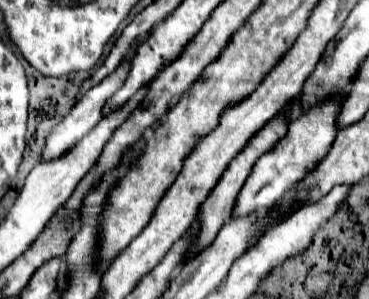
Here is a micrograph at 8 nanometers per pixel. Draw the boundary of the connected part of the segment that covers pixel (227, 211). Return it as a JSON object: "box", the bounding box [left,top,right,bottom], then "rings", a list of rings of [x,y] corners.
{"box":[193,112,291,252],"rings":[[[279,112],[277,120],[271,120],[269,124],[265,124],[265,132],[257,132],[257,136],[253,136],[253,140],[249,140],[249,144],[245,146],[245,150],[241,150],[233,158],[233,164],[229,164],[227,172],[221,174],[221,180],[217,182],[217,186],[213,188],[213,192],[209,192],[209,196],[205,198],[205,204],[201,204],[201,208],[197,212],[197,216],[201,216],[201,236],[197,236],[197,244],[193,244],[193,252],[201,252],[201,248],[207,248],[217,238],[217,232],[221,230],[221,226],[225,224],[225,220],[231,218],[231,208],[235,204],[235,198],[237,198],[243,182],[251,174],[253,164],[257,162],[259,156],[263,156],[265,152],[269,152],[269,148],[273,148],[273,144],[277,144],[277,140],[281,140],[281,136],[285,136],[285,132],[289,128],[289,122],[291,120],[289,120],[287,112]]]}

